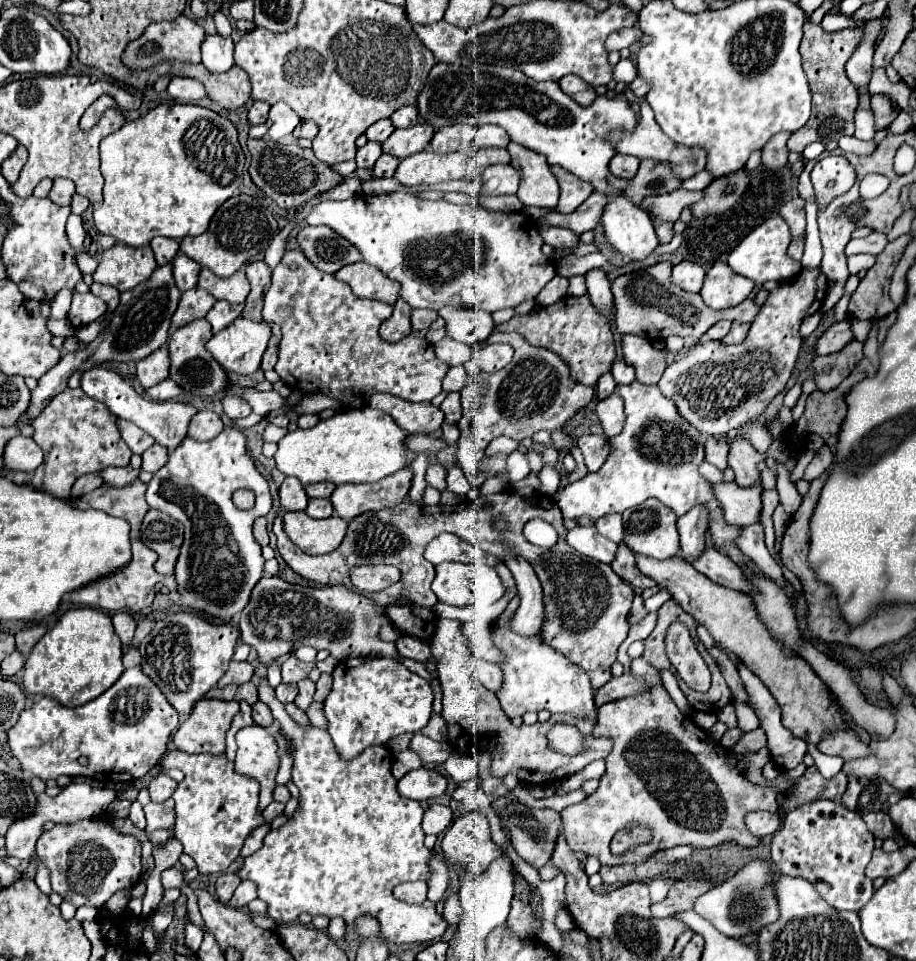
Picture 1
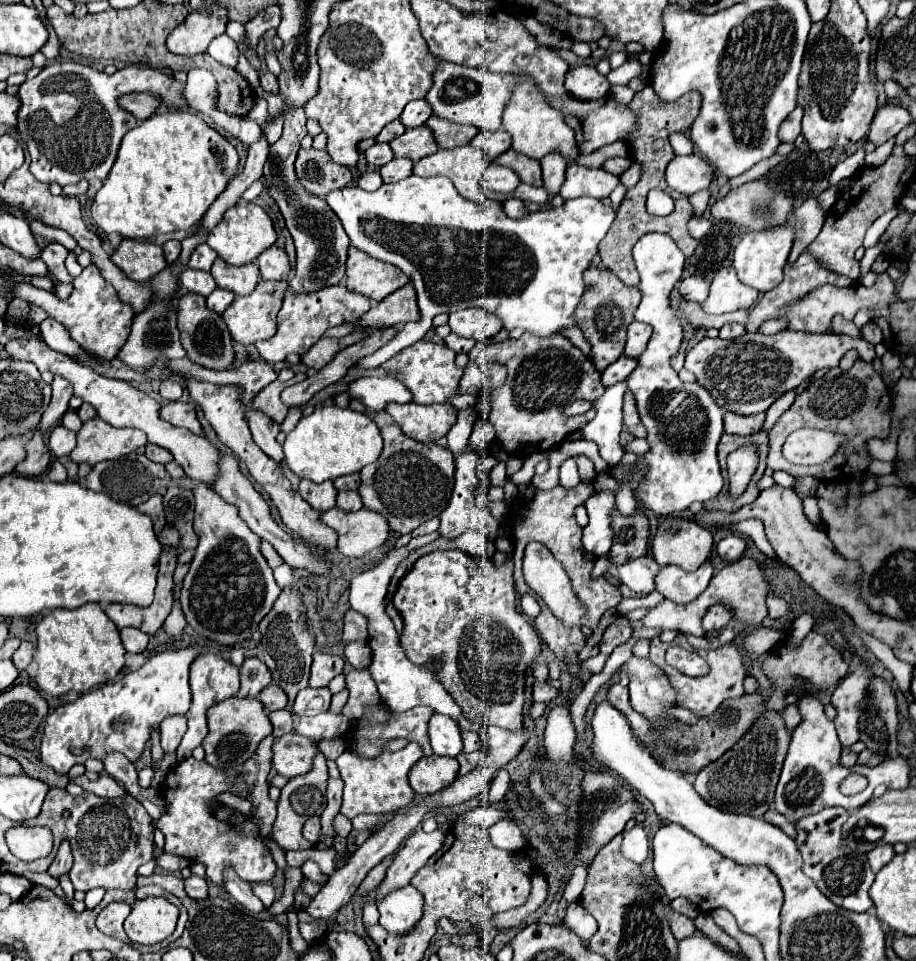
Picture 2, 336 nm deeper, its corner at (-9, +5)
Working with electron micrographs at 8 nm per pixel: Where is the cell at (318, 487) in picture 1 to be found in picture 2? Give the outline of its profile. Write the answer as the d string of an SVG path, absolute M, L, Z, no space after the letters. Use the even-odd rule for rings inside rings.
M348 474L348 476L340 476L334 480L334 486L338 490L358 490L360 486L360 474Z

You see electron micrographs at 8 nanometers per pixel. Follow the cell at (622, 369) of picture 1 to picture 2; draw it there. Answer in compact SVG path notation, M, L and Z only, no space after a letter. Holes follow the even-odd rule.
M632 322L628 326L628 336L626 336L626 350L624 354L630 356L630 358L638 358L644 350L646 350L646 344L650 340L650 334L652 334L652 326L648 324L640 324L640 322Z

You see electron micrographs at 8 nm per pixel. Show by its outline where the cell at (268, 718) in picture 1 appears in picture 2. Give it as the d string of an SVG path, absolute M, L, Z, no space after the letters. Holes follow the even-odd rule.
M276 710L276 712L270 712L268 716L270 716L270 722L274 726L274 736L276 738L294 730L294 720L292 720L290 710Z

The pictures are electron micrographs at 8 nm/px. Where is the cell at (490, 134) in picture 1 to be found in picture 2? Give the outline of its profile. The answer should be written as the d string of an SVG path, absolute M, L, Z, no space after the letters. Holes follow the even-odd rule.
M496 130L496 132L478 132L472 140L476 148L480 148L490 160L498 158L512 146L512 138L506 130Z

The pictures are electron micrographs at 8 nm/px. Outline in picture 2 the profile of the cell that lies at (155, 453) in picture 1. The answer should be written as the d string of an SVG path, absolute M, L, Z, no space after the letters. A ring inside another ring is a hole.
M146 444L146 458L150 458L152 462L162 462L162 464L168 464L174 460L166 448L156 444Z

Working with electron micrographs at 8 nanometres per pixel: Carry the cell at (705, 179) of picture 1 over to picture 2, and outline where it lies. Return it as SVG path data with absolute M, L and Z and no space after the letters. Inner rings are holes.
M700 190L698 194L690 196L690 204L692 204L692 208L694 208L694 216L702 216L702 214L704 214L704 210L706 210L706 206L708 206L708 198L710 198L708 190Z

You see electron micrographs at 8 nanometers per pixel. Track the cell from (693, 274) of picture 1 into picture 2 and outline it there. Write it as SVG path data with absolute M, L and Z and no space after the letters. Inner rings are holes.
M688 276L680 282L678 286L678 292L684 300L690 300L690 302L698 302L702 304L706 298L708 298L708 282L704 282L702 278L698 276Z

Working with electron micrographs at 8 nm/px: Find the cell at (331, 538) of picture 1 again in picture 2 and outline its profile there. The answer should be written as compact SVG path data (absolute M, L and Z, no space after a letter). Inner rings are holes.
M332 508L322 514L322 522L338 534L338 550L350 558L362 558L380 548L390 534L390 526L384 516L378 516L368 508L358 512Z

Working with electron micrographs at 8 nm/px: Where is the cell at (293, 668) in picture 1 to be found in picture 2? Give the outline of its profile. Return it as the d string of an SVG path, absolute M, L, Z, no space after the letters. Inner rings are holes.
M314 652L314 664L310 674L310 686L312 688L324 688L330 684L330 680L344 670L344 660L340 656Z

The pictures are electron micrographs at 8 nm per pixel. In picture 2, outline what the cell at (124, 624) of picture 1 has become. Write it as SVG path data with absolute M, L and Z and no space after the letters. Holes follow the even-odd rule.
M122 628L120 638L122 638L126 652L130 652L130 654L144 652L146 646L148 646L148 636L142 634L138 628Z

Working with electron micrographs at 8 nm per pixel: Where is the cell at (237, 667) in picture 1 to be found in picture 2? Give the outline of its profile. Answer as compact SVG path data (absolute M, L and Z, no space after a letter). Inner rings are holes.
M246 658L240 668L240 690L238 698L258 696L268 684L272 684L272 674L260 658Z

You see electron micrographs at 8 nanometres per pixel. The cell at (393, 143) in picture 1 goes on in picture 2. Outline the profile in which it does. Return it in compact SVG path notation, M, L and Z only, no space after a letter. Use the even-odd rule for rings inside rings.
M418 126L406 130L402 136L394 138L390 142L396 158L410 158L412 162L422 160L424 156L430 156L438 150L432 130L428 126Z

